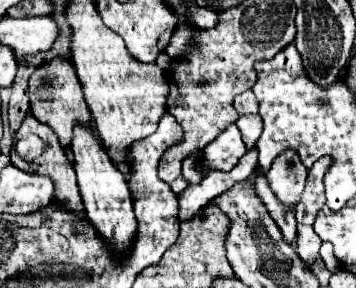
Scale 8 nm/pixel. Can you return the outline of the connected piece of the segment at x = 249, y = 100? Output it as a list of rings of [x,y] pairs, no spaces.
[[[246,90],[244,94],[234,98],[234,110],[238,114],[254,114],[254,112],[258,112],[258,102],[256,102],[256,96],[252,94],[252,90]]]

